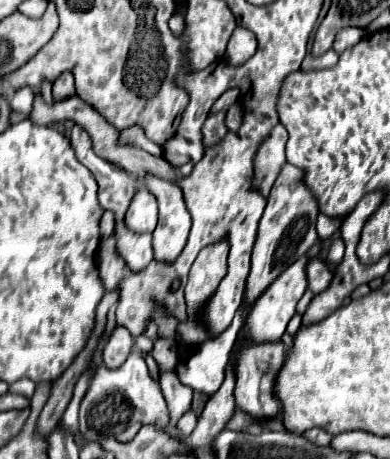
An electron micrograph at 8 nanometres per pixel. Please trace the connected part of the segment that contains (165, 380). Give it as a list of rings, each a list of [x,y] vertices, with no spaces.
[[[159,371],[159,383],[171,413],[171,423],[175,425],[179,421],[179,417],[191,409],[191,395],[193,389],[185,387],[179,379],[175,371]]]

